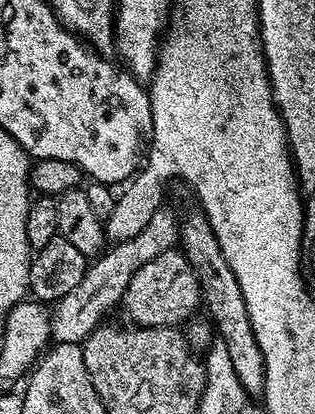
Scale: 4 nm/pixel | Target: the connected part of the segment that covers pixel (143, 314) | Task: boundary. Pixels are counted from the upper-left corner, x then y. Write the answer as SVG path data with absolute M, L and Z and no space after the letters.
M173 248L164 251L157 259L145 263L145 267L141 267L133 275L133 279L129 279L129 287L123 296L121 310L123 309L124 315L131 320L128 322L132 326L154 329L182 326L192 316L190 313L195 308L200 308L200 305L201 294L197 275L183 252Z

